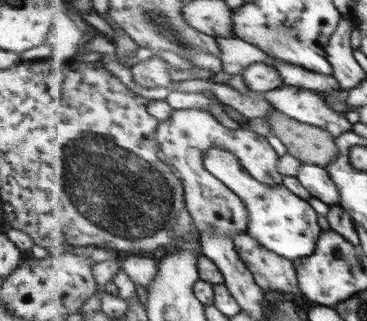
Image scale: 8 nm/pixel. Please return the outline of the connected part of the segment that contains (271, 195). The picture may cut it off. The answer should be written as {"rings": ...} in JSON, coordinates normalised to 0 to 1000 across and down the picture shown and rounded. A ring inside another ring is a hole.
{"rings":[[[580,458],[556,470],[559,520],[624,589],[654,607],[678,654],[681,692],[673,726],[706,757],[793,813],[839,804],[858,788],[875,707],[864,695],[864,657],[842,626],[793,595],[777,573],[722,576],[689,548],[646,483],[613,458]]]}

